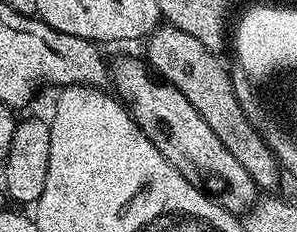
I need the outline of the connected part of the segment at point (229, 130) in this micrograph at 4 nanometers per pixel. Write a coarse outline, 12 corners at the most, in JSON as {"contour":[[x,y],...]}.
{"contour":[[159,26],[144,59],[259,189],[278,157],[244,116],[225,66],[196,38]]}

